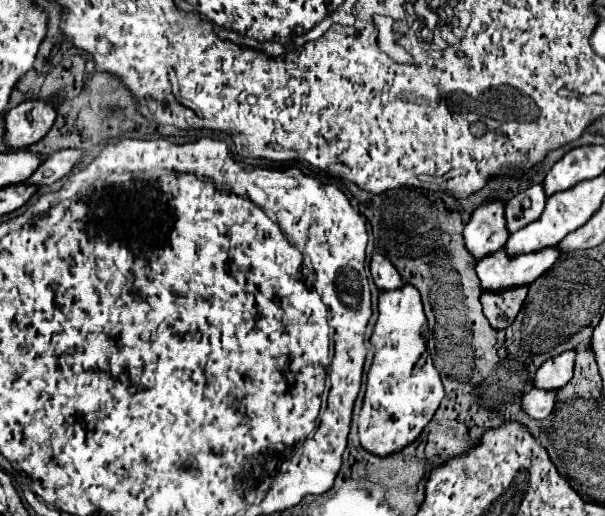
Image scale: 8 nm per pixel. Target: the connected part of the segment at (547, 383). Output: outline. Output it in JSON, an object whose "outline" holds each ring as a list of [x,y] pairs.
{"outline":[[[563,352],[555,358],[549,358],[537,372],[533,378],[533,386],[541,388],[541,390],[559,390],[563,388],[573,374],[573,360],[569,356],[569,352]]]}

